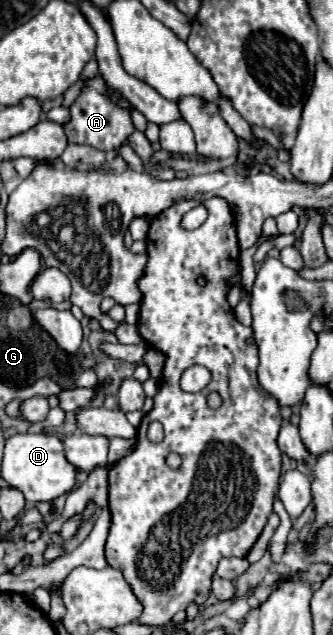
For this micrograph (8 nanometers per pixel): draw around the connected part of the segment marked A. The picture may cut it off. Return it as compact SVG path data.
M96 75L94 79L86 79L84 91L74 101L70 111L72 111L72 119L64 125L64 131L68 135L68 143L92 145L102 151L118 151L118 147L128 141L128 133L132 133L132 129L134 129L130 113L120 109L108 97L108 89L104 89L104 81L100 81L100 75Z

